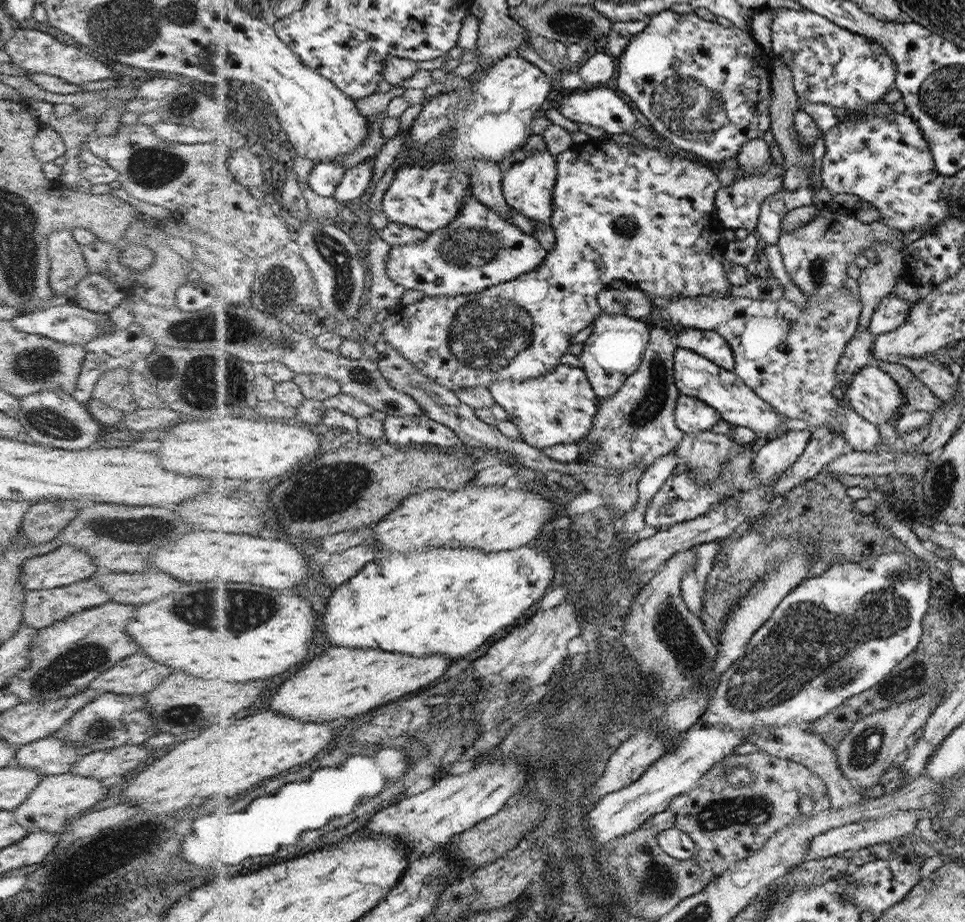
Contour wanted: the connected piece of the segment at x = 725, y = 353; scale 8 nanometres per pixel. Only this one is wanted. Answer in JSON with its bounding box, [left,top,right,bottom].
[674,328,735,370]

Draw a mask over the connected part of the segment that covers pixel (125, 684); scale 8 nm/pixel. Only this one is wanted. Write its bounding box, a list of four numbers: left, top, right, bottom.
[89,651,172,695]

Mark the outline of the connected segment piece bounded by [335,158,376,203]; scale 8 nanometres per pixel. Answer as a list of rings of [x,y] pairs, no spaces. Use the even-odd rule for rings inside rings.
[[[368,158],[356,167],[347,171],[346,177],[336,192],[335,198],[339,203],[356,202],[366,197],[366,190],[372,188],[372,178],[374,178],[375,160]]]

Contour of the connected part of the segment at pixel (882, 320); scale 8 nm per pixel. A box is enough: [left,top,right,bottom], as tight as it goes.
[869,294,911,337]

